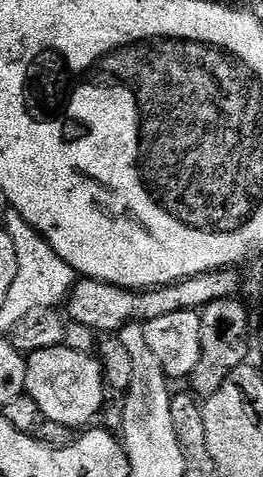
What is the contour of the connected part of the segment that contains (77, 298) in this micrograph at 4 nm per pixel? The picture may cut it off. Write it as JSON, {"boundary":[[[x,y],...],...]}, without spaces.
{"boundary":[[[228,268],[214,274],[201,274],[197,278],[187,278],[183,282],[177,282],[174,286],[161,286],[154,290],[123,290],[119,286],[98,282],[92,278],[80,277],[70,294],[67,296],[65,309],[67,318],[77,324],[85,324],[85,328],[94,330],[96,335],[111,336],[121,331],[131,323],[145,323],[149,320],[157,320],[161,316],[170,316],[173,312],[185,312],[186,310],[202,311],[203,307],[213,304],[222,298],[234,298],[240,292],[239,278],[234,269]]]}

